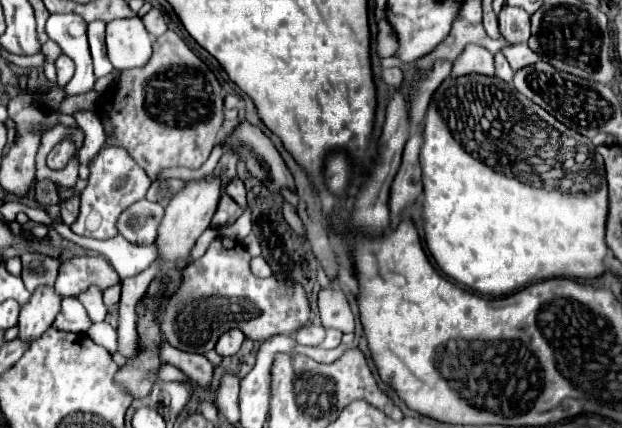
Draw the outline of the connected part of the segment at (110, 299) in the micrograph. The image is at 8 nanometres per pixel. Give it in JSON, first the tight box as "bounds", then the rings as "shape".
{"bounds":[103,283,121,306],"shape":[[[118,283],[113,287],[107,288],[103,292],[103,301],[107,306],[111,306],[119,302],[120,295],[121,295],[121,284]]]}

